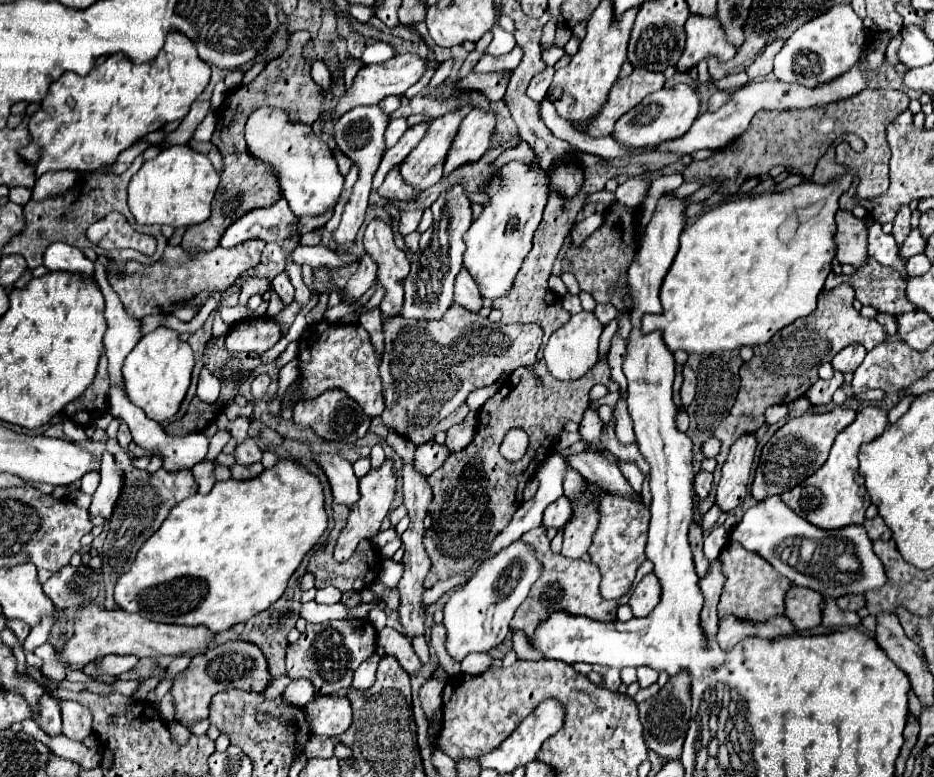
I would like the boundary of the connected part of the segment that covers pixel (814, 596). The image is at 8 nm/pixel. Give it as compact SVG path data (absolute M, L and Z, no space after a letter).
M791 587L785 593L785 617L795 625L795 629L813 629L821 625L823 597L817 591L807 591L805 587Z

